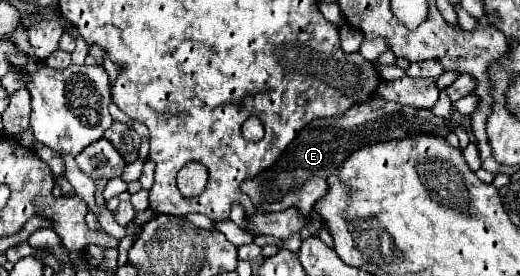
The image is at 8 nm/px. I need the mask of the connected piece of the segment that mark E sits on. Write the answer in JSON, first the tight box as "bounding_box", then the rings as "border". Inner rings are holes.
{"bounding_box":[240,96,448,216],"border":[[[372,96],[372,100],[366,100],[364,104],[354,104],[344,114],[318,118],[302,128],[296,140],[292,140],[292,144],[276,160],[276,164],[260,172],[260,176],[244,180],[240,190],[260,212],[282,212],[288,208],[296,208],[300,216],[312,216],[316,200],[320,200],[328,192],[326,178],[358,146],[384,140],[400,140],[416,132],[448,136],[448,130],[442,126],[442,118],[434,116],[432,110],[416,110],[398,102],[388,102],[380,96]]]}

